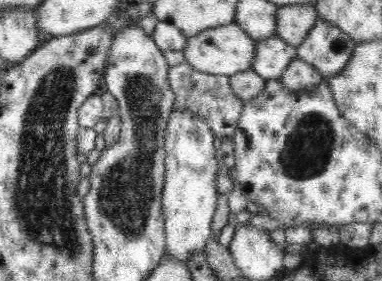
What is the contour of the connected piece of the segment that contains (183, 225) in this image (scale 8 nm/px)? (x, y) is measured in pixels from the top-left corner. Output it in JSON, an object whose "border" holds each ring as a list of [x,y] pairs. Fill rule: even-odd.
{"border":[[[188,110],[171,113],[165,137],[165,184],[163,188],[162,210],[166,237],[166,254],[181,262],[188,262],[196,253],[203,252],[211,240],[210,223],[218,202],[217,174],[222,170],[215,151],[215,137],[210,126],[198,115]]]}

